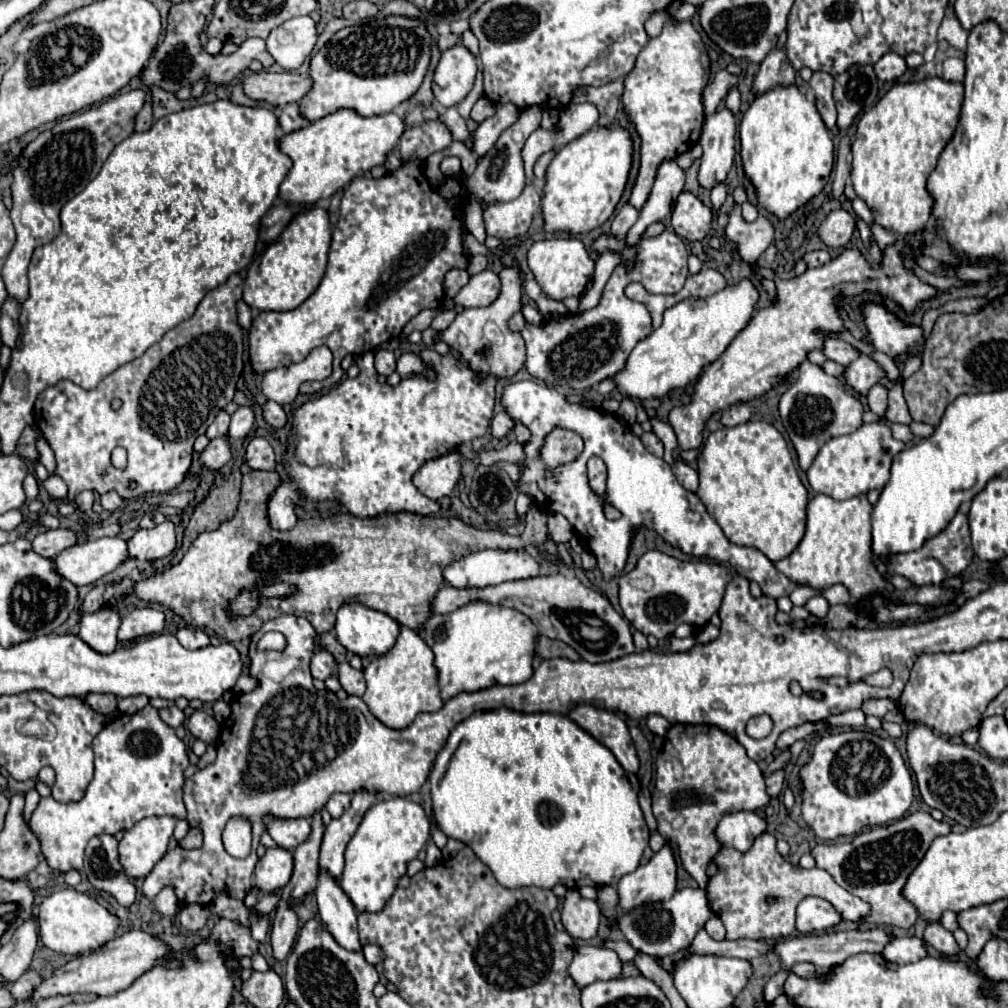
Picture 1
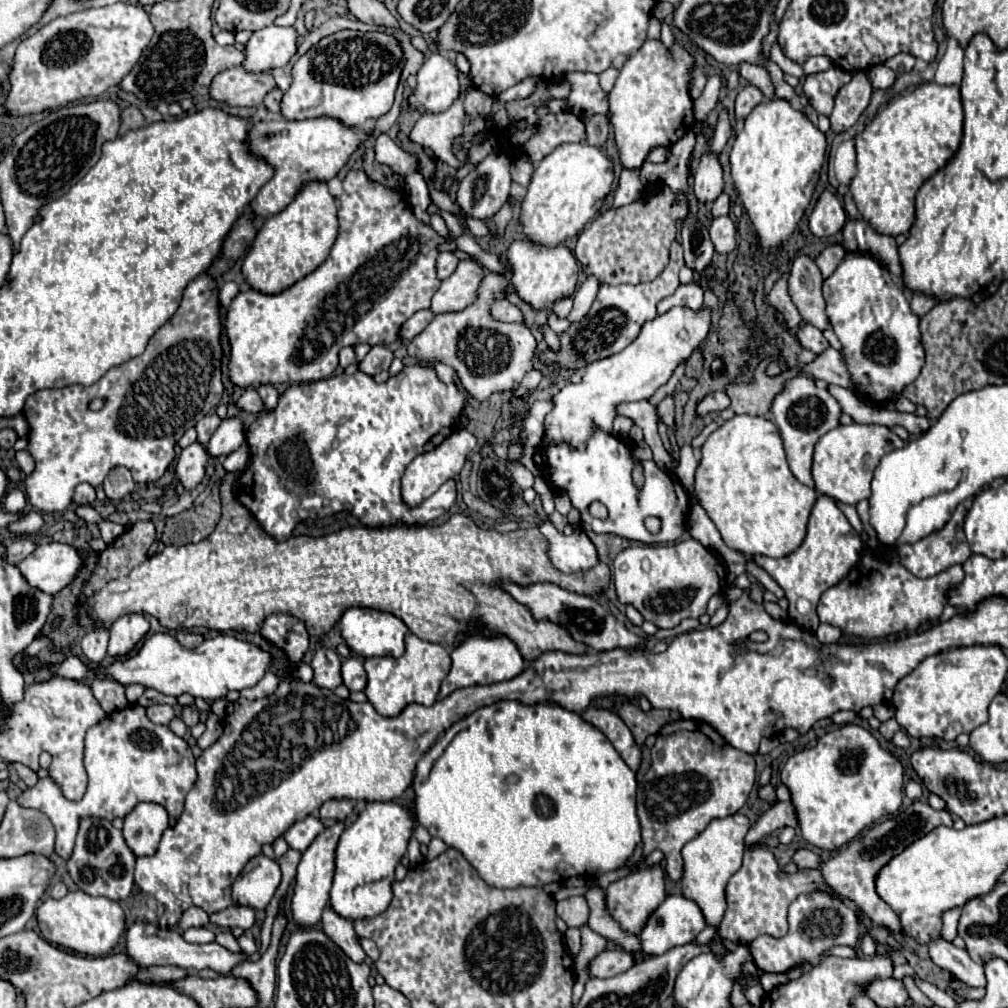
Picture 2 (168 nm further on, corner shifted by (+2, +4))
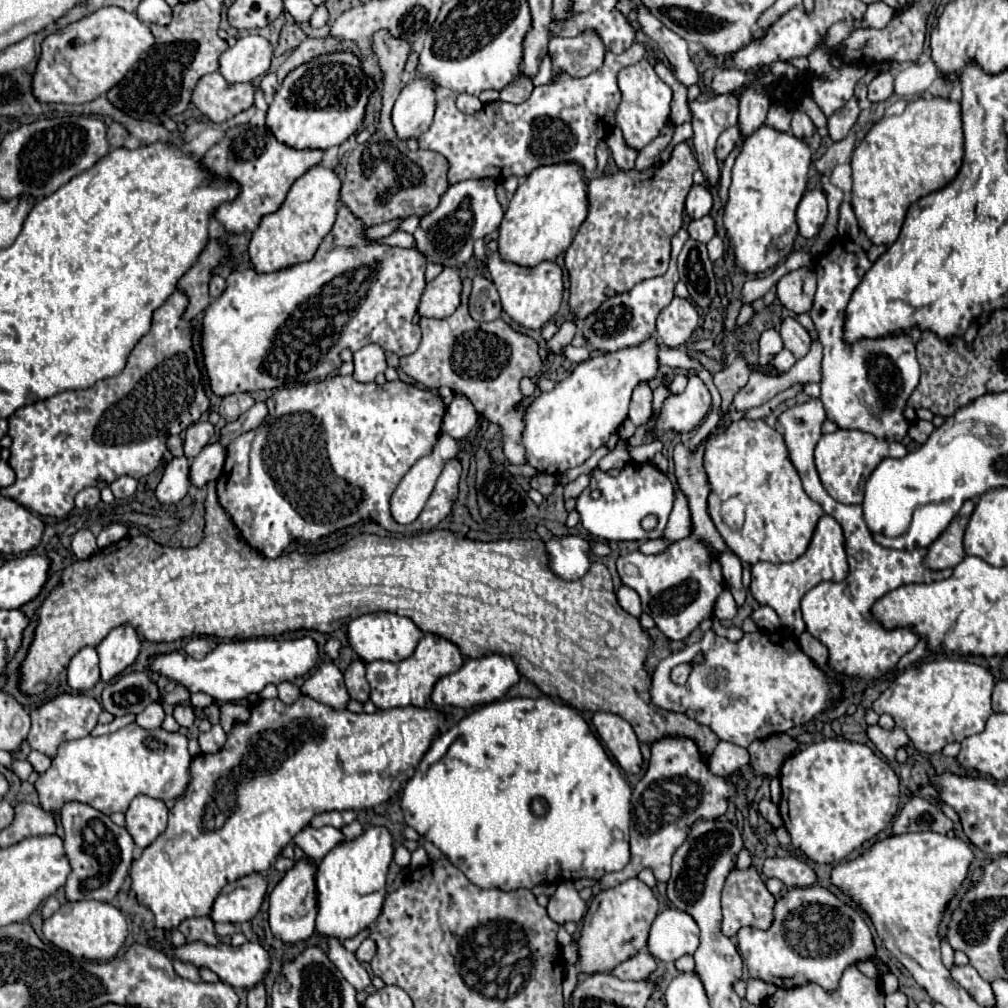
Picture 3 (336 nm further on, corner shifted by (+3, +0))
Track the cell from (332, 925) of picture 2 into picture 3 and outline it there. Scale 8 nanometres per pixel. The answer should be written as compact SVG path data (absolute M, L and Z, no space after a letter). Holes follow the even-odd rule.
M329 936L329 958L337 964L337 968L345 976L345 980L349 984L353 984L357 990L363 990L365 986L371 984L371 978L369 978L367 970L361 966L361 962L357 960L355 952L349 952L343 946L343 942L335 936Z

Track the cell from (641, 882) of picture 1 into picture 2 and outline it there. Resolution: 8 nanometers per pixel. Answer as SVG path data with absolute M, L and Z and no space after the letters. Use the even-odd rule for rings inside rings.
M642 866L638 872L628 874L626 878L620 878L612 882L606 890L606 910L610 916L622 926L628 934L640 934L642 926L646 926L646 918L664 902L664 872L660 866L646 868Z

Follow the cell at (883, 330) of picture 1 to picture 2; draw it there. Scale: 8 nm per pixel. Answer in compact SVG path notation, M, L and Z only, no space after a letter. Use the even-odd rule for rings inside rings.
M846 252L844 260L838 264L832 276L824 280L822 294L826 300L826 316L830 318L830 326L842 344L842 358L848 366L850 380L854 382L854 390L858 396L866 392L870 402L890 402L896 394L902 392L904 386L914 382L924 364L924 348L918 330L918 316L910 310L910 302L904 296L902 288L892 280L890 272L868 254L852 254Z

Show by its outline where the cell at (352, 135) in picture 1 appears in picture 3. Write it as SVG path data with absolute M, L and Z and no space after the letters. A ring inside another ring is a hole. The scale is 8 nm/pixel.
M235 126L229 128L225 138L215 144L205 156L203 166L215 174L231 176L241 184L241 192L235 202L223 204L215 210L215 218L229 230L229 232L253 232L261 218L273 214L285 202L285 196L293 182L303 176L309 168L321 164L325 150L305 148L297 150L283 142L279 142L269 128L251 128L251 126Z

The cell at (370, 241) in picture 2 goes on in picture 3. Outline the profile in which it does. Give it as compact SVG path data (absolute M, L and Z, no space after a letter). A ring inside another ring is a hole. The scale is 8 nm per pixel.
M341 206L339 214L337 214L337 222L333 226L333 230L325 236L321 248L317 250L315 258L297 266L291 266L289 270L279 270L279 272L271 272L271 274L259 274L253 268L245 270L245 272L233 272L227 278L227 288L225 292L213 302L209 304L209 308L205 310L205 318L203 318L203 354L205 354L205 368L211 380L211 390L217 396L229 396L229 394L237 394L237 392L253 392L253 390L273 390L273 388L285 388L287 384L295 386L295 384L303 384L303 382L311 382L317 378L327 378L327 374L331 374L333 370L337 370L341 366L339 360L339 352L343 348L351 348L353 352L367 346L367 344L377 344L383 350L391 350L397 356L407 356L413 354L419 346L421 340L421 330L417 324L413 324L413 316L417 314L421 296L425 292L425 266L427 260L421 252L415 250L405 250L405 248L395 248L389 244L377 244L375 240L365 236L365 230L369 226L357 218L347 206Z

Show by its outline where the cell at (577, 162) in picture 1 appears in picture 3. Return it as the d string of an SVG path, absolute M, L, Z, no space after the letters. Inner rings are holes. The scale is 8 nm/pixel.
M557 162L539 166L523 184L519 184L505 218L499 226L501 258L519 266L537 266L543 260L555 260L573 242L579 226L587 218L587 178L577 162Z

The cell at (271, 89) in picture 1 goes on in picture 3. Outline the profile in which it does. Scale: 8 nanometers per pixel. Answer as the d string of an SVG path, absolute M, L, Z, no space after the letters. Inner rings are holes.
M213 72L197 84L193 104L213 122L225 122L253 106L255 90L251 82L231 84L219 72Z

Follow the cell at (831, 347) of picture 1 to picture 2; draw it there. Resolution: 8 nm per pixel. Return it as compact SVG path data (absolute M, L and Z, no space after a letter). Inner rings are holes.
M802 324L802 326L798 328L798 332L796 332L796 340L800 342L802 348L812 350L812 352L816 352L816 354L820 354L822 350L828 348L828 342L826 342L826 338L822 336L822 332L820 332L818 328L814 328L812 324Z

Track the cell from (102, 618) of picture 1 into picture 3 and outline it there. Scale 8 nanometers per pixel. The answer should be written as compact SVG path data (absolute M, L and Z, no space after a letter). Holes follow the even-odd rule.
M93 646L81 648L69 662L67 682L73 690L91 690L99 682L99 654Z

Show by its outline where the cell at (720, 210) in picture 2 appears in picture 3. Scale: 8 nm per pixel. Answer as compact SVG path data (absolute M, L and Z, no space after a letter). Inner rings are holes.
M709 214L699 220L691 220L687 224L687 232L699 242L709 242L715 236L715 220Z

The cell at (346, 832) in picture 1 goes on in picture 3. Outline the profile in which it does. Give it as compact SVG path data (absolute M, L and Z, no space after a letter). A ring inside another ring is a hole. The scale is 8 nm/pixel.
M301 860L297 862L283 880L275 886L269 896L269 924L271 932L281 938L283 942L305 942L309 936L315 934L315 918L317 918L317 886L315 886L315 872L317 862Z

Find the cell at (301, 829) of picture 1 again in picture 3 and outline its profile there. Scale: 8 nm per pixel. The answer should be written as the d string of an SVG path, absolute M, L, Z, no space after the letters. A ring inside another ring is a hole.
M305 826L295 838L293 844L299 846L305 856L313 858L313 860L321 860L331 848L335 848L339 842L343 840L341 830L333 828L333 826L323 826L323 828L311 828Z

